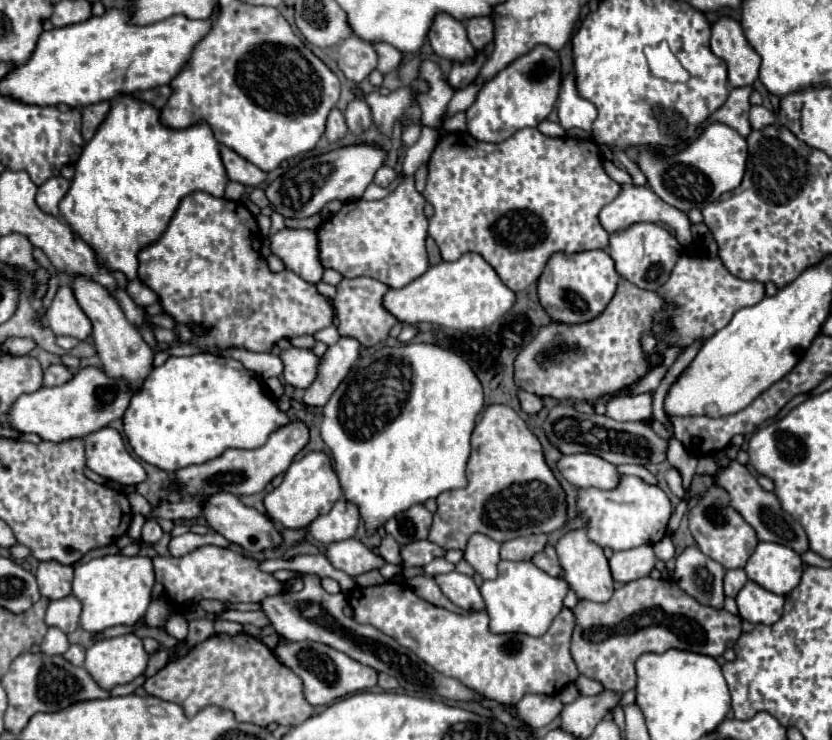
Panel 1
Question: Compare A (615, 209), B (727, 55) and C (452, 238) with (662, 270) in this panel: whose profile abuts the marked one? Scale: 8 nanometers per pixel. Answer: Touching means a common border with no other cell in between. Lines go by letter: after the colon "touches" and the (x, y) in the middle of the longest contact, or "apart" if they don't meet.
A: touches (655, 223)
B: apart
C: touches (608, 242)

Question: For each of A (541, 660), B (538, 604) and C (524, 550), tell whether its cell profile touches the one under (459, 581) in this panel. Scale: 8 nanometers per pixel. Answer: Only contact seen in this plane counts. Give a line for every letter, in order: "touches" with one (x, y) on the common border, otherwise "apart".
A: touches (475, 611)
B: touches (481, 596)
C: apart

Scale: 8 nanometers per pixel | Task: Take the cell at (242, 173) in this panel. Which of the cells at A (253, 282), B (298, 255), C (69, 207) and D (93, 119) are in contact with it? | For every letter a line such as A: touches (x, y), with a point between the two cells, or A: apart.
A: apart
B: apart
C: touches (222, 163)
D: apart

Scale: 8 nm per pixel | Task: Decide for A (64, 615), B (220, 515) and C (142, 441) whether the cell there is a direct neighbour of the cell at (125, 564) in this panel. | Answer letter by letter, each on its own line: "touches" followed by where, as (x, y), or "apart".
A: touches (80, 609)
B: apart
C: apart

